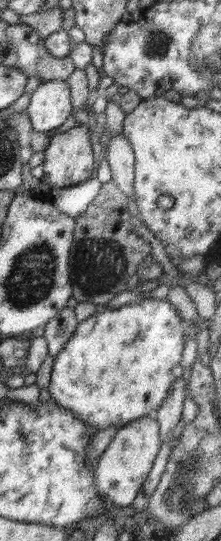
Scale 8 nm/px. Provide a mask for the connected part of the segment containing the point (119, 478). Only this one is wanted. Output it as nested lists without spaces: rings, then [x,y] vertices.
[[[152,416],[118,427],[115,437],[111,439],[105,452],[100,454],[97,466],[94,468],[97,490],[103,498],[109,499],[119,507],[133,505],[133,499],[153,468],[153,460],[160,451],[159,428],[159,423]]]

